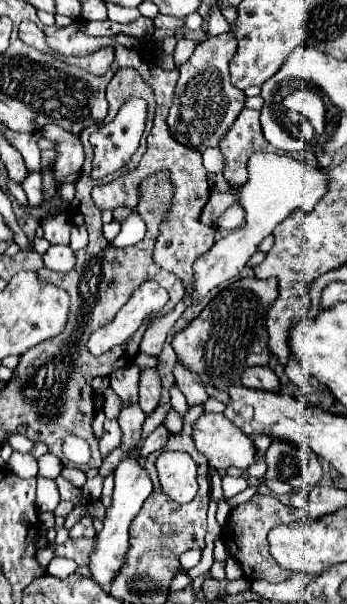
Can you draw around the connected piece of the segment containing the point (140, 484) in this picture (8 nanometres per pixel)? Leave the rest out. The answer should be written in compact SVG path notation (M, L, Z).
M125 457L119 467L115 469L115 491L111 497L111 507L105 513L105 527L95 537L95 547L89 555L89 571L91 577L103 587L117 577L117 571L125 563L125 555L129 549L129 525L137 511L141 509L143 501L153 493L153 485L147 477L147 471L135 461L133 457Z

